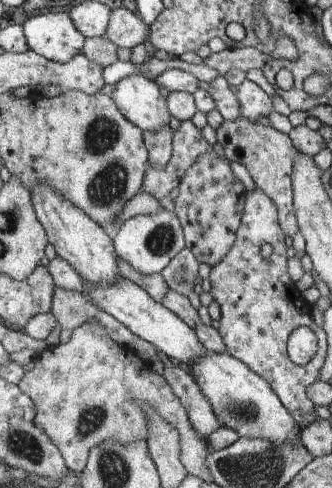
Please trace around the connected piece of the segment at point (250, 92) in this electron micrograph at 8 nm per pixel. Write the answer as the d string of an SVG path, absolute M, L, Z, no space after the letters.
M244 80L239 85L237 93L241 105L241 117L253 122L267 121L270 112L273 112L269 94L253 81Z

